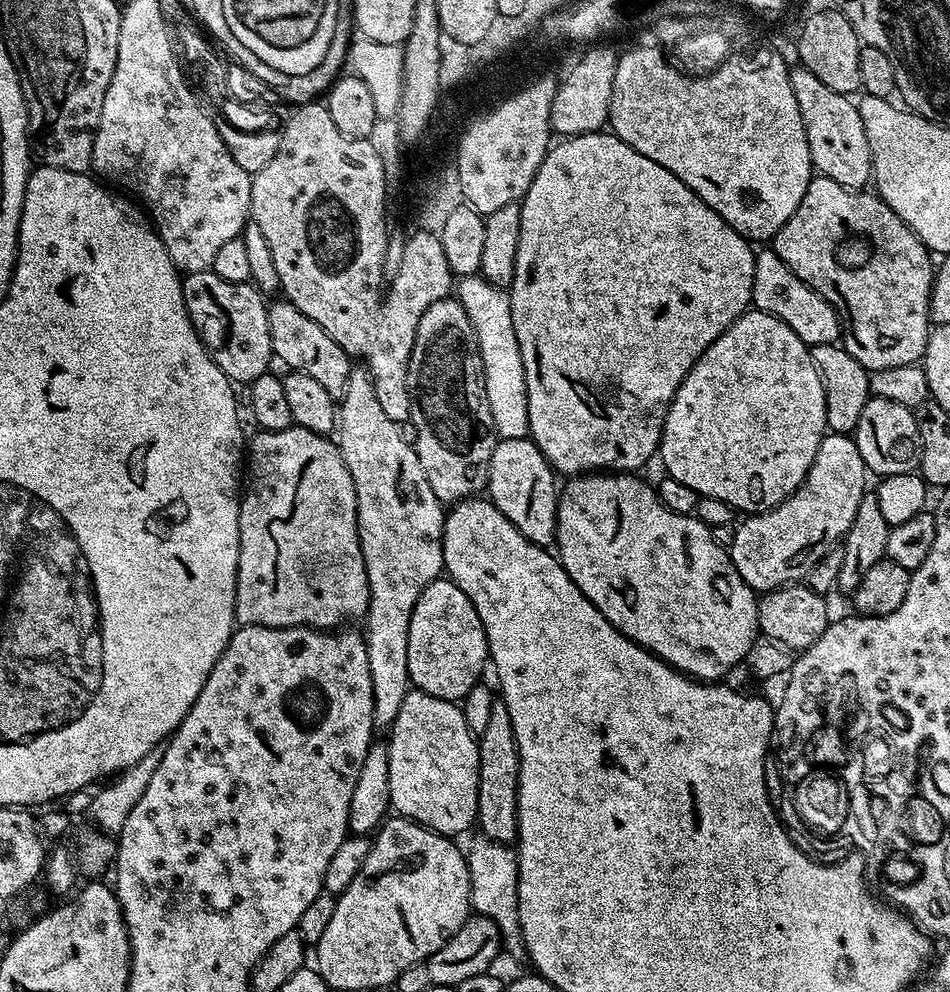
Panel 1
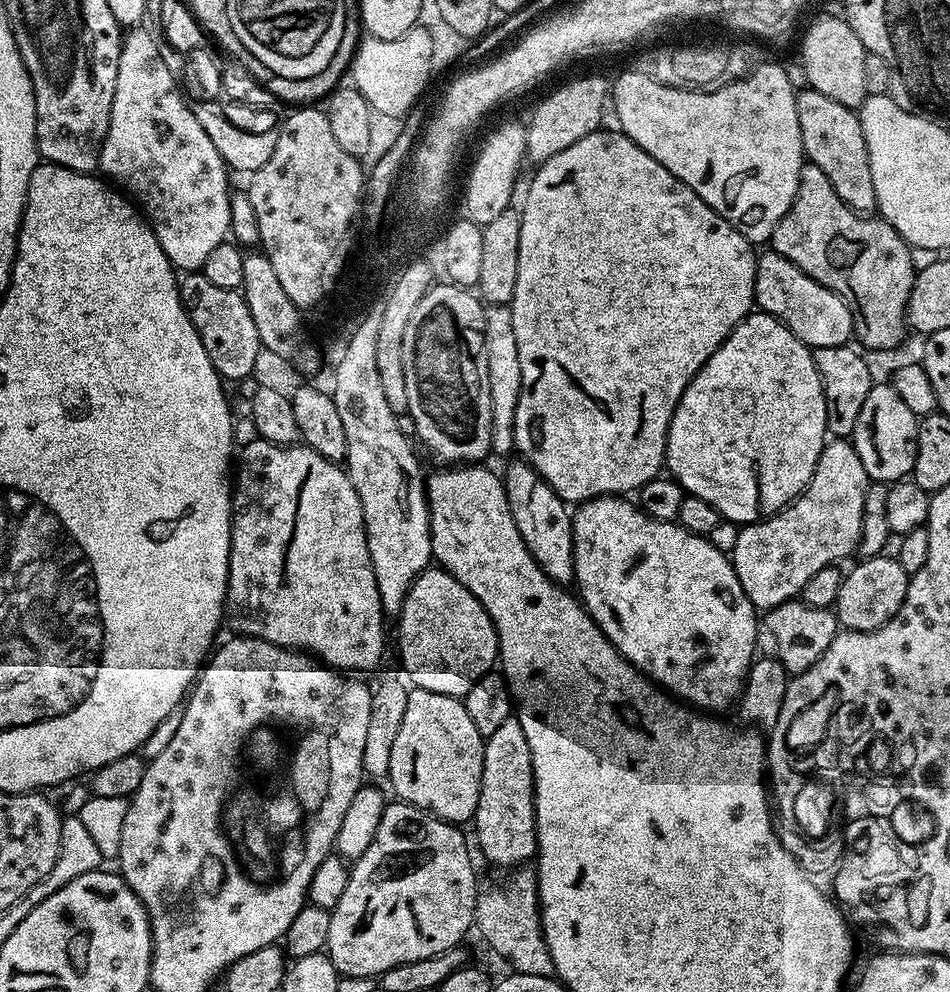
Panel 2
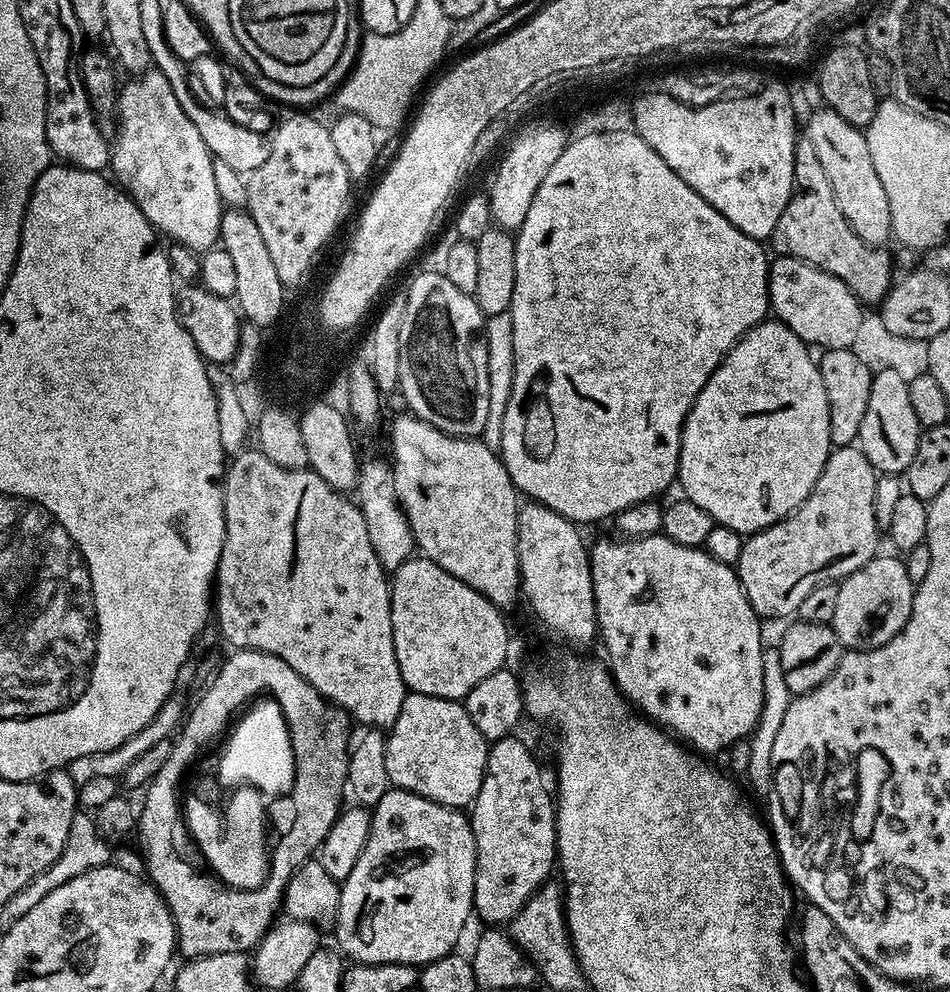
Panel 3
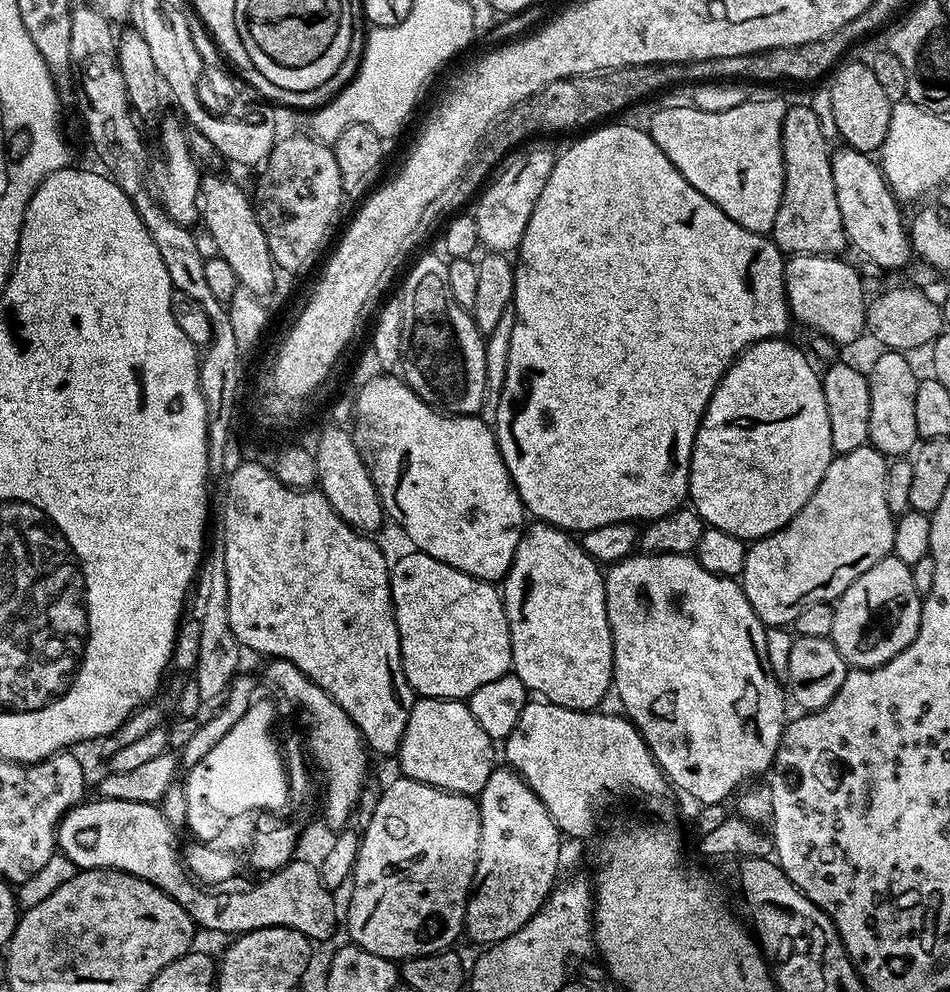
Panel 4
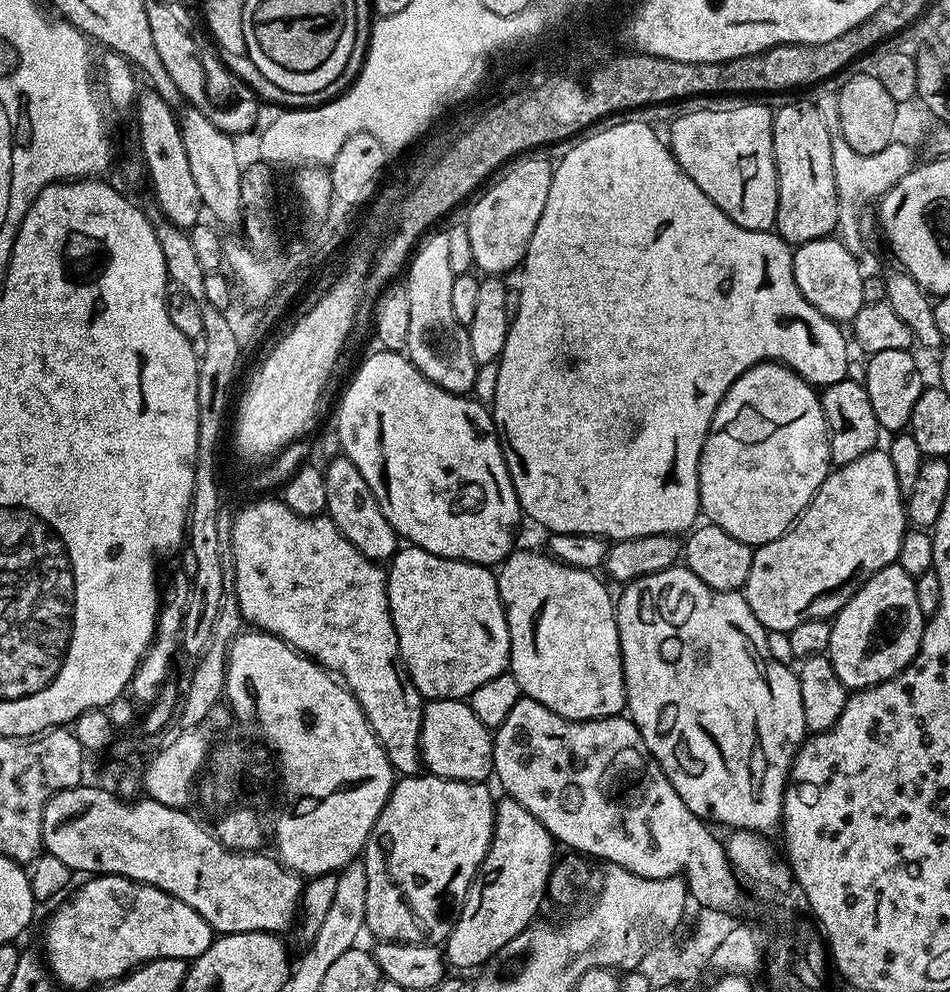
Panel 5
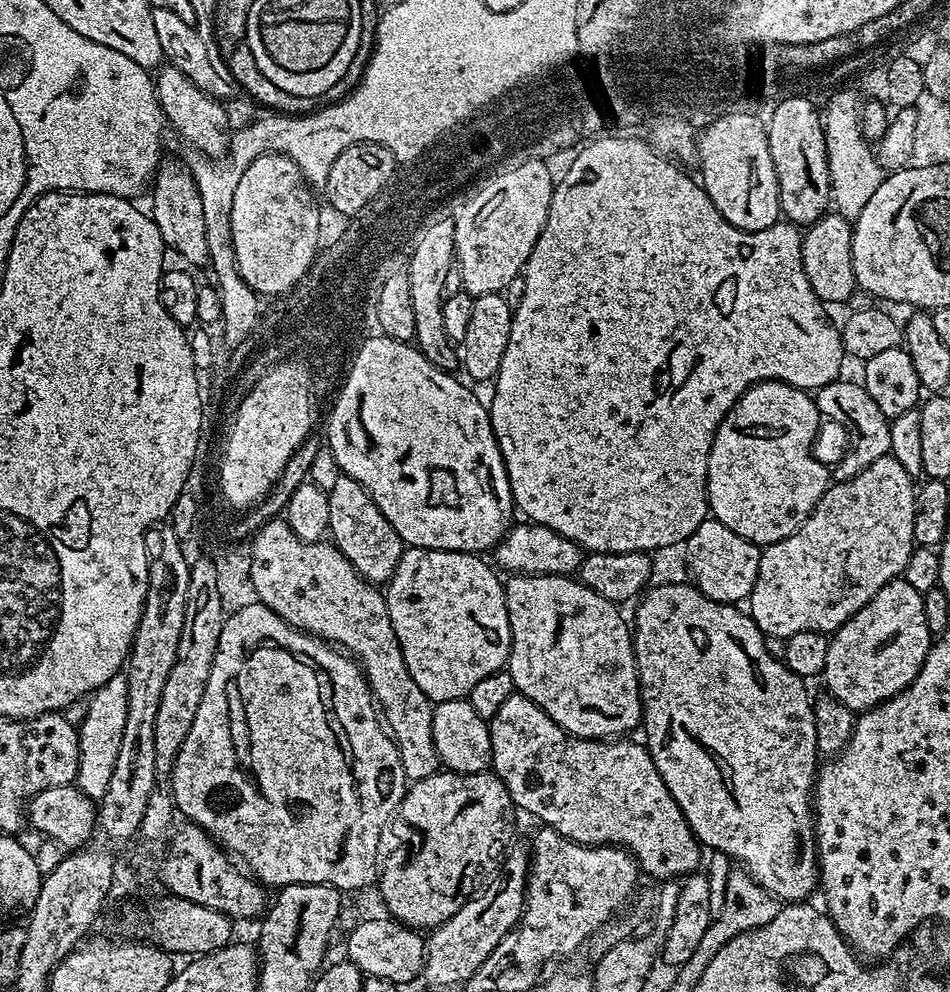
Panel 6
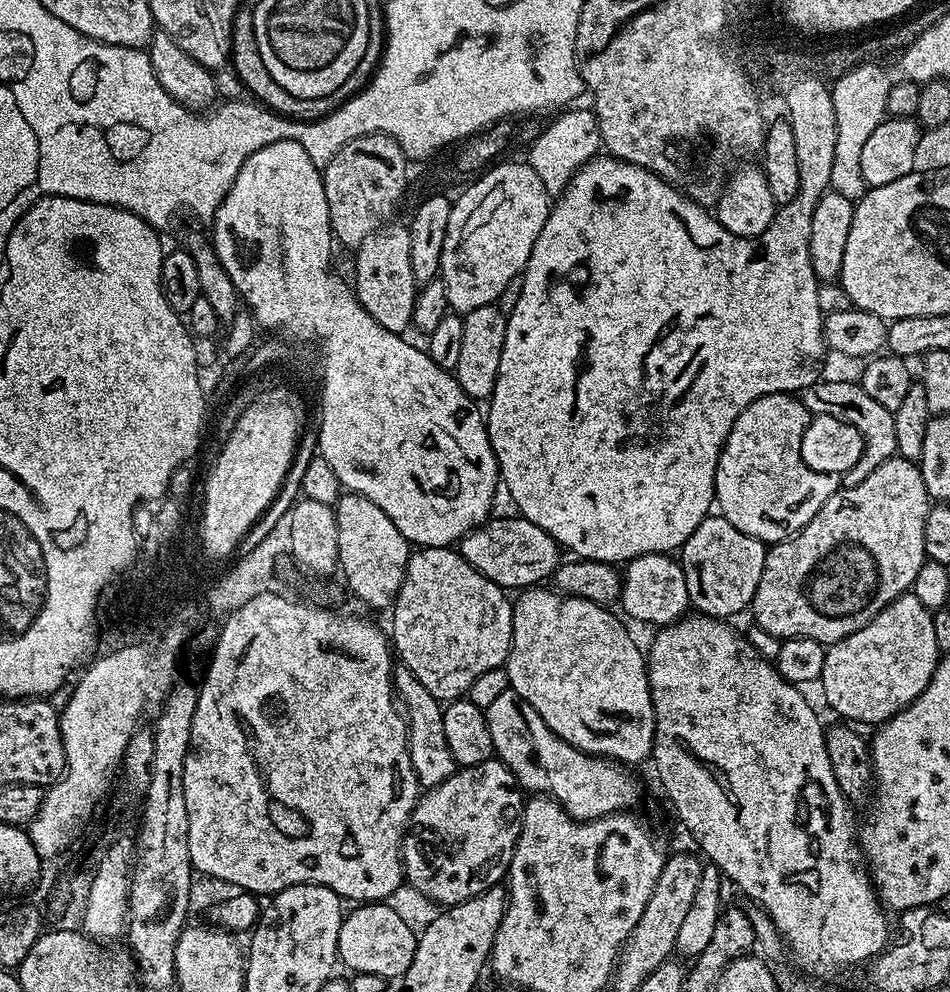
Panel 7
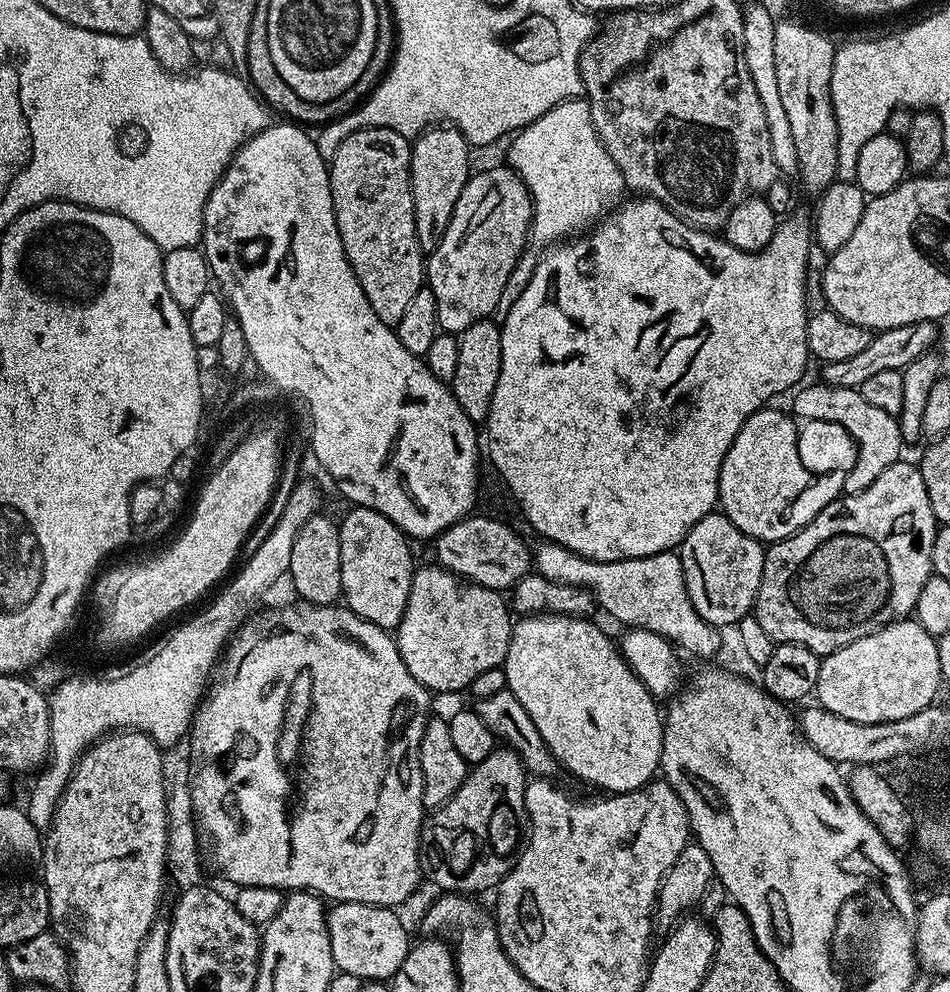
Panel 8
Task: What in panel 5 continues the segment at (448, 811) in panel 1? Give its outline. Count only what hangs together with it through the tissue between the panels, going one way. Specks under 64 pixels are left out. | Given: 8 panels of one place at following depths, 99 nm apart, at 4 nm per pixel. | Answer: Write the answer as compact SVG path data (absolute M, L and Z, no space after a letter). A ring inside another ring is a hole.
M430 700L424 705L420 731L420 759L433 776L447 780L487 781L492 771L493 733L478 718L464 700Z

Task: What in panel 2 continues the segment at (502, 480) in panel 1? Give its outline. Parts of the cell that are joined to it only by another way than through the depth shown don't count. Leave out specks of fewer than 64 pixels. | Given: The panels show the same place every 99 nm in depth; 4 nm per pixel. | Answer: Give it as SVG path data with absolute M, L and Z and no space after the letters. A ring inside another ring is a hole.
M517 462L510 465L502 472L502 479L514 526L518 526L522 542L526 542L526 550L530 550L554 583L571 585L574 580L574 538L569 505L529 464Z

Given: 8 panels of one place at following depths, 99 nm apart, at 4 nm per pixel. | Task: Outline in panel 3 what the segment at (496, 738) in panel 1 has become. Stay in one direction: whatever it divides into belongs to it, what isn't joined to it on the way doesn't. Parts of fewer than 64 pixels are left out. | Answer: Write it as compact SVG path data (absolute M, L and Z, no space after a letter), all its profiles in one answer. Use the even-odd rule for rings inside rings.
M513 734L491 741L486 758L486 770L476 800L470 805L470 819L476 847L474 874L475 915L481 916L488 926L504 926L519 914L522 906L535 892L544 887L548 876L557 867L556 858L556 805L550 784L544 781L544 772L531 750Z

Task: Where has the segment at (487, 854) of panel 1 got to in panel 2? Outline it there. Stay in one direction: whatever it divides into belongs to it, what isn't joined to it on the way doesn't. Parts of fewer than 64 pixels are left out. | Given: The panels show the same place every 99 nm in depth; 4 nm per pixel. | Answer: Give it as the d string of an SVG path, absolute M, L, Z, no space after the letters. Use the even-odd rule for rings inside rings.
M521 866L511 869L509 878L505 884L496 884L493 888L477 891L476 914L474 917L475 931L480 931L480 936L505 960L507 966L513 972L522 974L538 974L539 976L551 976L556 967L550 958L550 950L546 946L544 931L540 925L540 899L538 898L538 882L536 870L532 866Z

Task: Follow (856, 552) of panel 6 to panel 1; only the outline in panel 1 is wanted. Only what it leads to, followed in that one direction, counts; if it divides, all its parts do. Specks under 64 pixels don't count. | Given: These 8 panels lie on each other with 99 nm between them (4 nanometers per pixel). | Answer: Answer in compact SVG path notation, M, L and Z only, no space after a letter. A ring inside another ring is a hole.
M843 432L825 435L806 478L794 494L767 512L749 515L736 524L730 555L738 574L742 574L753 592L763 594L803 581L810 566L814 566L830 546L843 541L866 491L864 476L866 469L855 439Z

